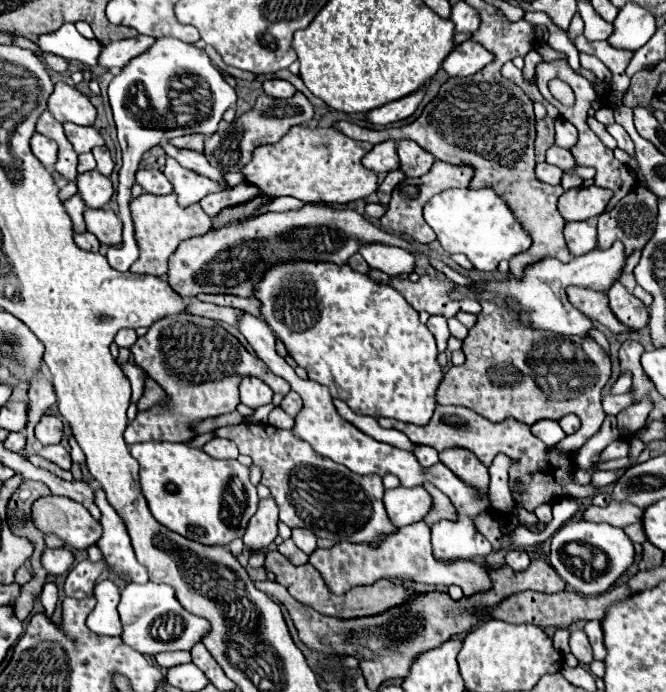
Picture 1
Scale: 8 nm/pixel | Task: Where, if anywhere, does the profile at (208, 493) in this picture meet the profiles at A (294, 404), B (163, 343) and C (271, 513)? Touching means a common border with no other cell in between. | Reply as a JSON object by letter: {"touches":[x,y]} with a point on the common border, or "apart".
{"A":"apart","B":{"touches":[158,440]},"C":{"touches":[250,518]}}

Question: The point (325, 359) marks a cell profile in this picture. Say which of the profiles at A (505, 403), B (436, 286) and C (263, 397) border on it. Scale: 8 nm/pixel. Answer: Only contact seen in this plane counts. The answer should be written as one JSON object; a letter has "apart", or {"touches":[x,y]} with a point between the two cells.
{"A":{"touches":[438,388]},"B":{"touches":[403,297]},"C":"apart"}

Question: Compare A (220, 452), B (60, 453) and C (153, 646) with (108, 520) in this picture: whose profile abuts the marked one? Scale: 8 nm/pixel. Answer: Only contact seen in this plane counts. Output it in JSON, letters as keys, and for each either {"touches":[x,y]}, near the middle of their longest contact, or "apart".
{"A":"apart","B":"apart","C":{"touches":[139,583]}}

